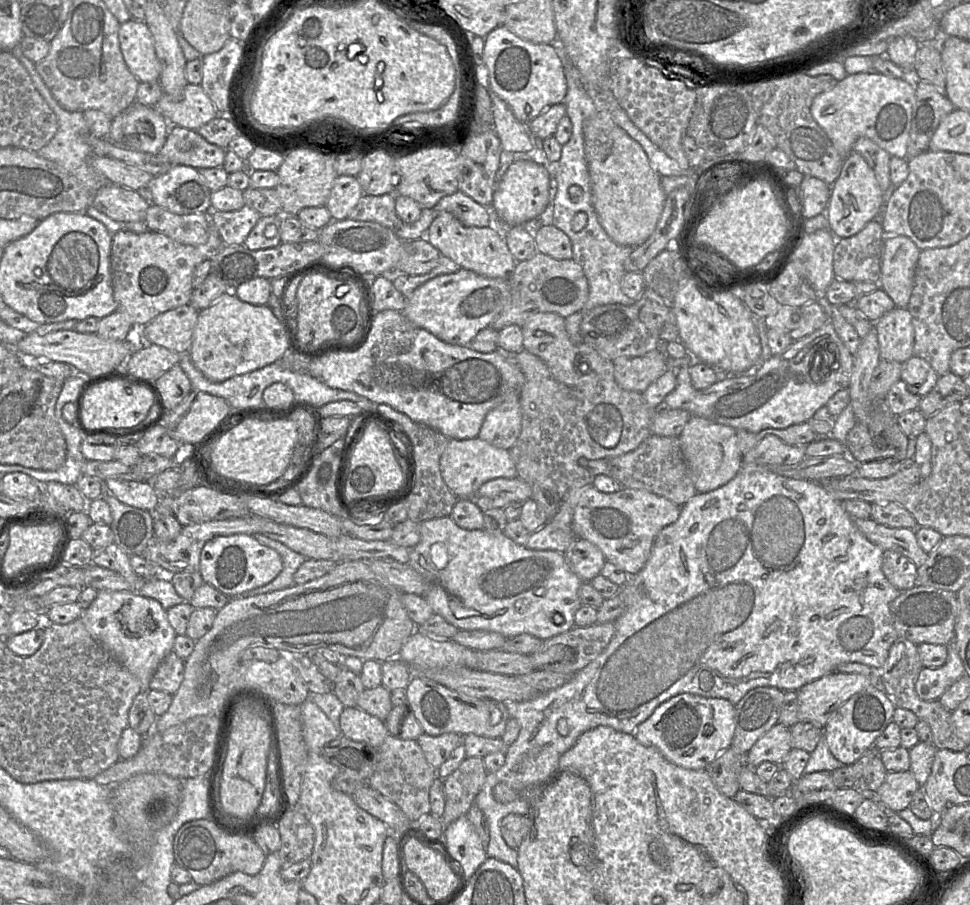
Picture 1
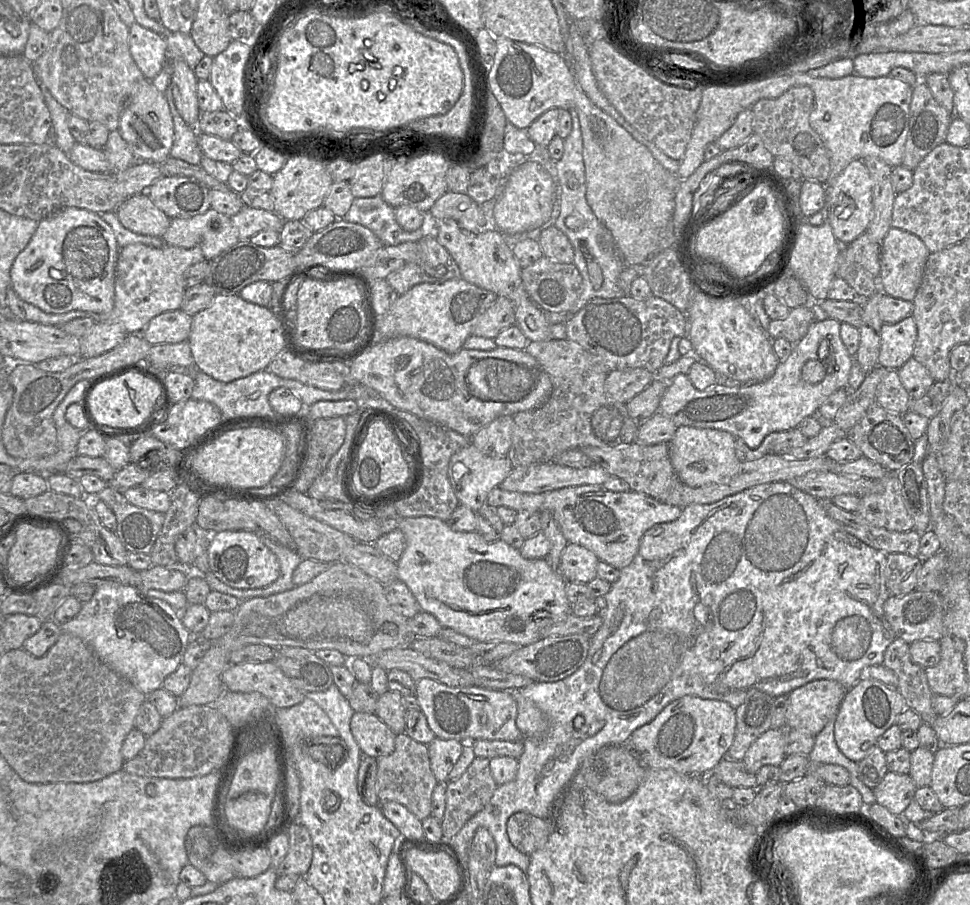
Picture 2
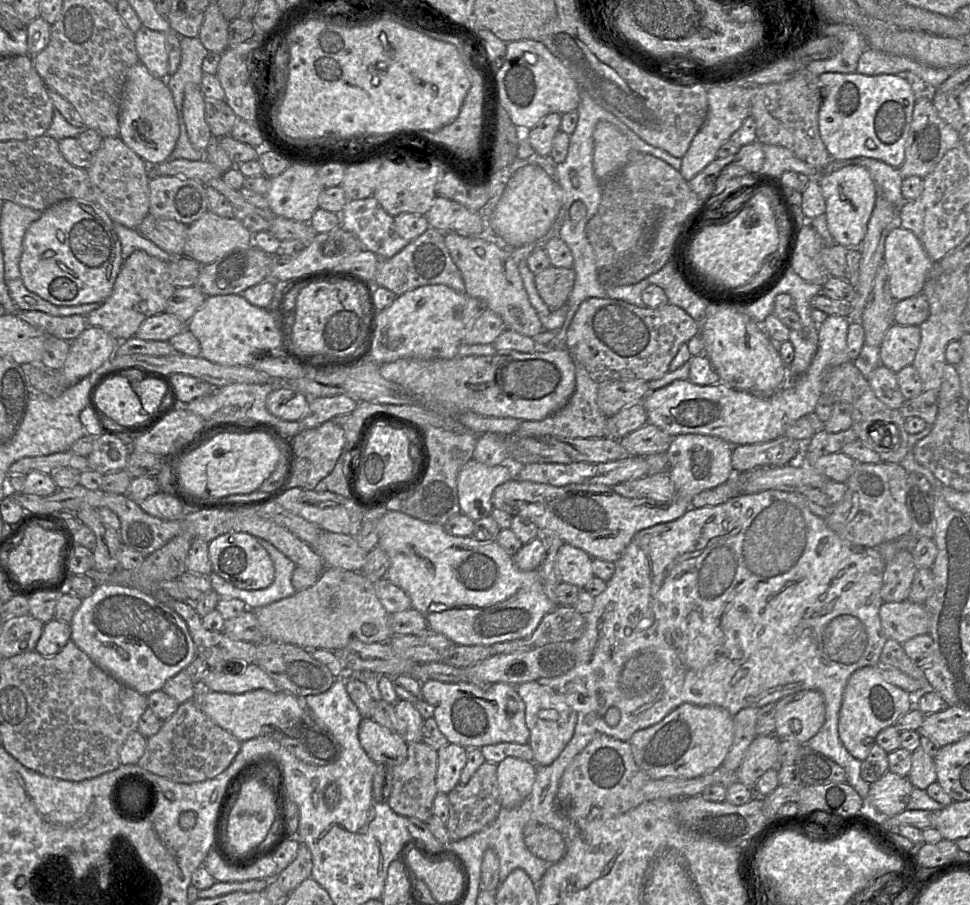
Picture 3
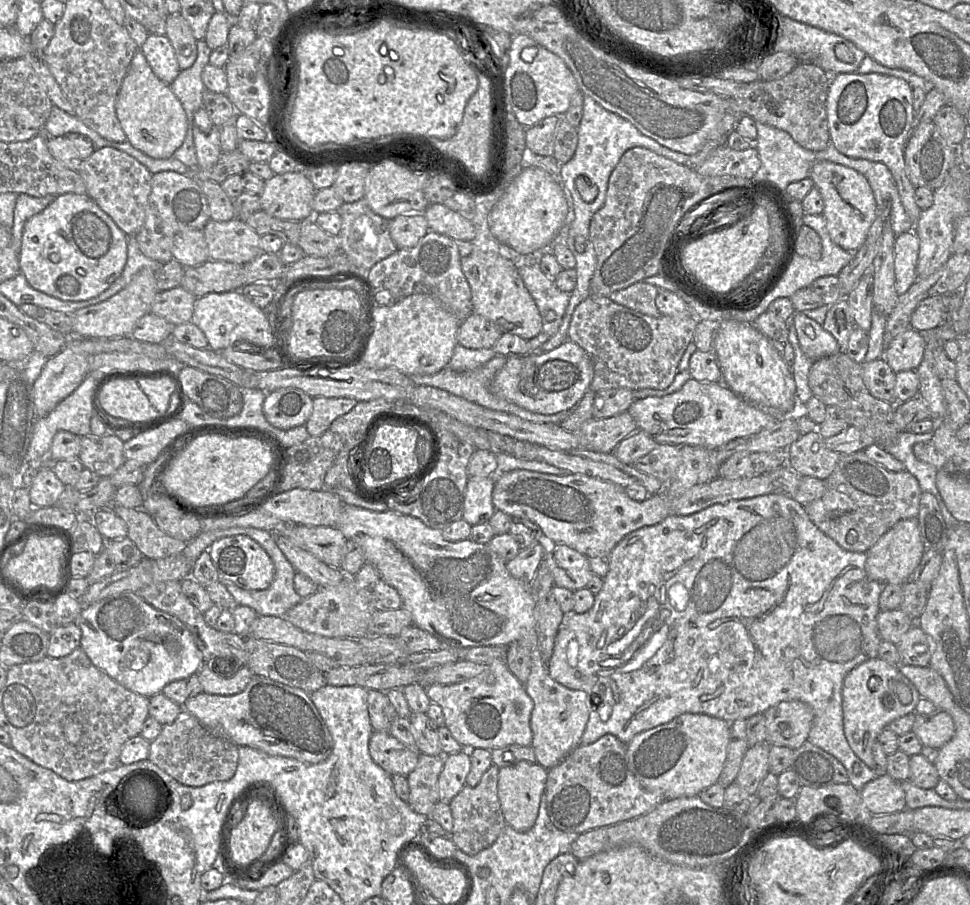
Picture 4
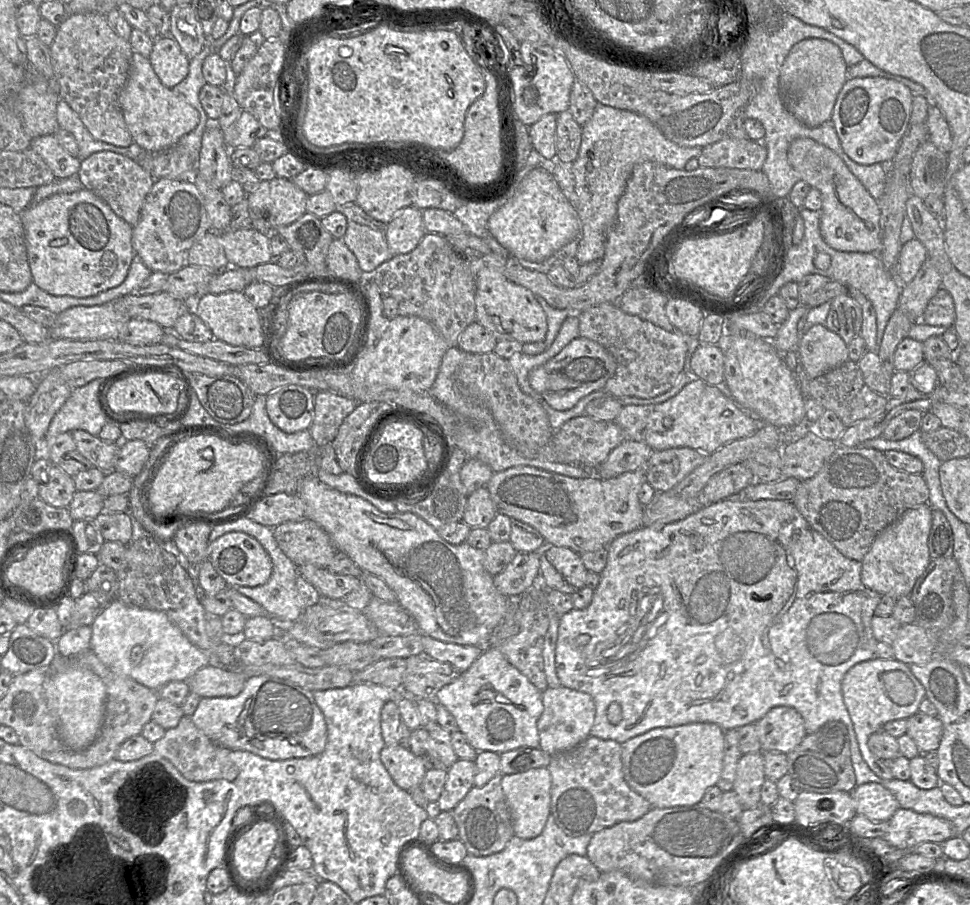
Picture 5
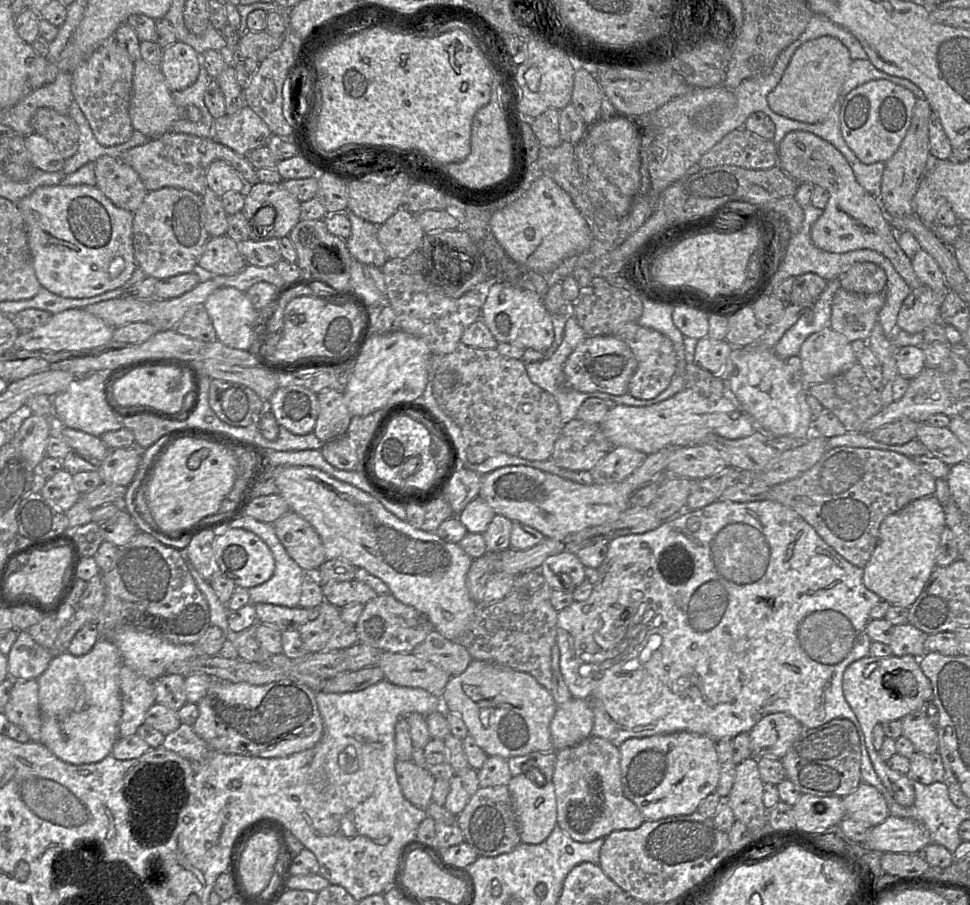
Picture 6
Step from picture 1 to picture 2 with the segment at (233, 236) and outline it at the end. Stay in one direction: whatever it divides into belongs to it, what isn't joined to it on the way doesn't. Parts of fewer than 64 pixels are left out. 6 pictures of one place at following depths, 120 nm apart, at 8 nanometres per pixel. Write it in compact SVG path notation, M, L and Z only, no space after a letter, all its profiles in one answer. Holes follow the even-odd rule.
M244 206L231 217L231 222L238 231L239 241L247 241L264 230L280 233L284 220L275 212Z

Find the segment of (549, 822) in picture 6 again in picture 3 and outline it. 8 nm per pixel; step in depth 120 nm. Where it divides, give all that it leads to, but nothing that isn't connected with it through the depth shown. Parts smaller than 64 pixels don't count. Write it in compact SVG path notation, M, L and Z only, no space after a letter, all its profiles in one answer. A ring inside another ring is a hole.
M507 757L497 764L497 781L503 808L520 805L531 793L536 779L536 764Z

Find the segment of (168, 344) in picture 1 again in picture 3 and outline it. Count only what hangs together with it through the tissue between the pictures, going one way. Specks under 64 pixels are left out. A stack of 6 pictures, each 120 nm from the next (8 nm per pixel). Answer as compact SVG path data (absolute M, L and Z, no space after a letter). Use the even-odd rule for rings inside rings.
M164 312L147 318L135 336L143 340L169 341L186 328L187 323L173 314Z

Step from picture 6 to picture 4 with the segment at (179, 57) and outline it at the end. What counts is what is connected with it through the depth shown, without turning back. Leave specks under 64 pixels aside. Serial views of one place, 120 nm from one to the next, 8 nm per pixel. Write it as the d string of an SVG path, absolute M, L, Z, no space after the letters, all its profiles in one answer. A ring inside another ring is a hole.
M149 34L141 51L154 74L166 84L171 84L181 69L174 48L166 35Z

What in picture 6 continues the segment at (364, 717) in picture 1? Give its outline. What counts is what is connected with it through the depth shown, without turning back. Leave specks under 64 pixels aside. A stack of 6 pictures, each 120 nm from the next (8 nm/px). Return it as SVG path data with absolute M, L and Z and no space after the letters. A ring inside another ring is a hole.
M397 760L395 772L404 797L417 808L426 810L432 802L436 779L426 768L418 767L412 760Z

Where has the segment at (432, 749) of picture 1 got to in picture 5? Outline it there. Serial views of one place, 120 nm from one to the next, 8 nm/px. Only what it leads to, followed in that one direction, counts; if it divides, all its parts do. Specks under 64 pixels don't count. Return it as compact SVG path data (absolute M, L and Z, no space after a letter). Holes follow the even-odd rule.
M458 759L448 770L436 810L452 811L474 787L476 764L474 761Z

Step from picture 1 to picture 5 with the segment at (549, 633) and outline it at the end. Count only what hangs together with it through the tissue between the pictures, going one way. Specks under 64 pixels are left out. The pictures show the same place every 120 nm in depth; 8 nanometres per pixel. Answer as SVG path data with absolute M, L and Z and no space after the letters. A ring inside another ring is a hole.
M305 477L297 495L305 504L305 517L317 523L329 535L336 551L346 553L363 573L383 580L424 635L445 643L477 646L489 639L504 618L508 597L496 589L494 576L485 569L485 550L474 548L466 541L452 545L420 517L412 513L383 513L364 499L339 492L316 477Z

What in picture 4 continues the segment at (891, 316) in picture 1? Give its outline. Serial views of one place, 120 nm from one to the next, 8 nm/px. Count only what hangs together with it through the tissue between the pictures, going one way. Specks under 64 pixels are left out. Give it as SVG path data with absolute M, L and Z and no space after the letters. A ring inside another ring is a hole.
M909 328L888 344L883 358L895 373L916 370L923 359L925 347L925 334Z

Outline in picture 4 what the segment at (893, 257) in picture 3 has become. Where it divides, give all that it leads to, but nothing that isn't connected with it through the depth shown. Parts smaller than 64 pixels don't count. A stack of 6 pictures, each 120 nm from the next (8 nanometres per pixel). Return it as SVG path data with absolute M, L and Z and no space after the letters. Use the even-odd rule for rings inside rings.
M905 232L895 238L894 273L895 289L898 295L904 294L917 280L919 240L914 232Z

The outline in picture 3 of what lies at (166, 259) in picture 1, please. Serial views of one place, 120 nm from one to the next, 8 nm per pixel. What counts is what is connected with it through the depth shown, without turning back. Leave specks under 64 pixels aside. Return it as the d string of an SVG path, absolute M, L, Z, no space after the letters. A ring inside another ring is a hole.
M135 251L124 260L109 298L98 309L86 315L88 326L99 327L119 341L132 338L147 318L166 312L167 303L175 290L168 262L152 257L144 251Z

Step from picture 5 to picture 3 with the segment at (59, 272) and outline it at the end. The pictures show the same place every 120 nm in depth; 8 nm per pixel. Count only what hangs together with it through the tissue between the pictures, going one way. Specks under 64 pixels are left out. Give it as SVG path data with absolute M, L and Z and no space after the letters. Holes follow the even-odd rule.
M68 199L47 208L27 229L19 261L24 286L55 306L104 303L124 260L113 221L94 202Z

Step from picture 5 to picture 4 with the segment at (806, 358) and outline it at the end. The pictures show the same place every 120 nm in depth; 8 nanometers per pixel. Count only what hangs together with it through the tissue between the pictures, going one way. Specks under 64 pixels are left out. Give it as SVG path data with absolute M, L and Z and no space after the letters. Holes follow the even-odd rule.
M795 311L792 324L802 351L812 361L840 352L839 344L833 335L804 313Z

